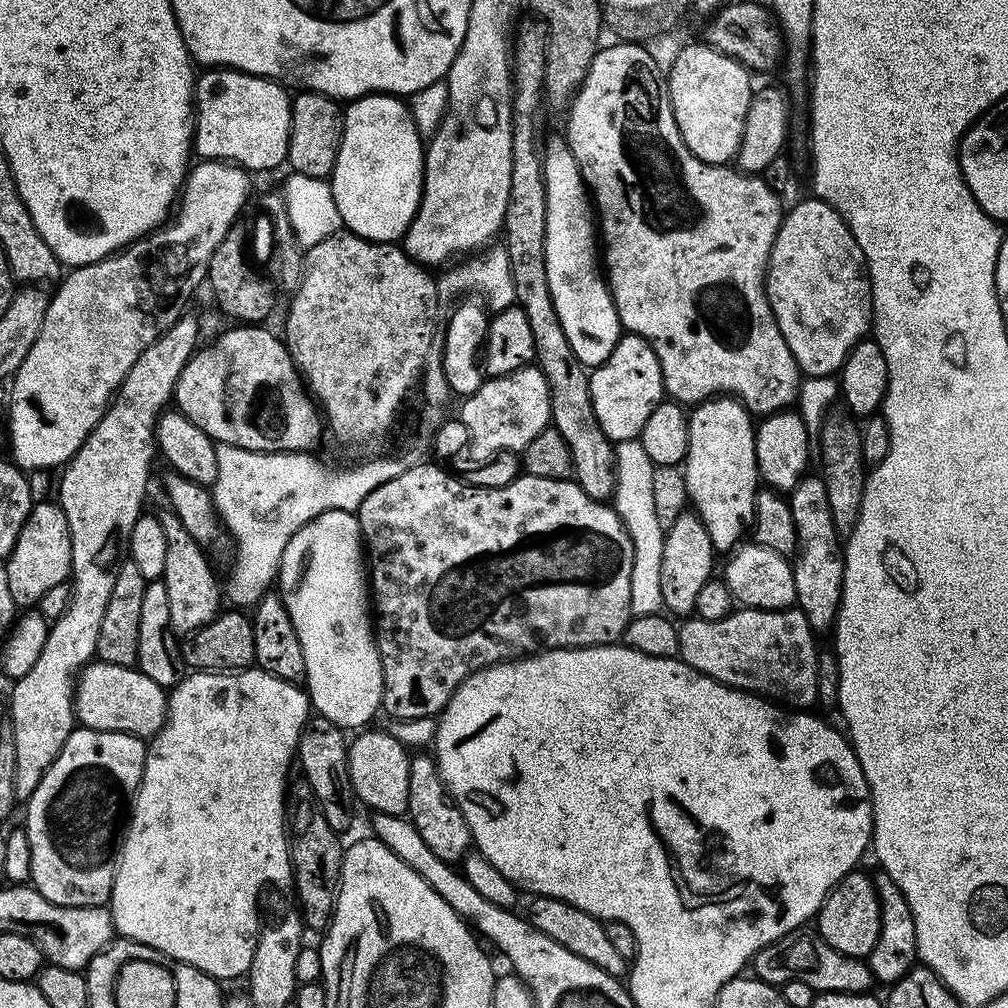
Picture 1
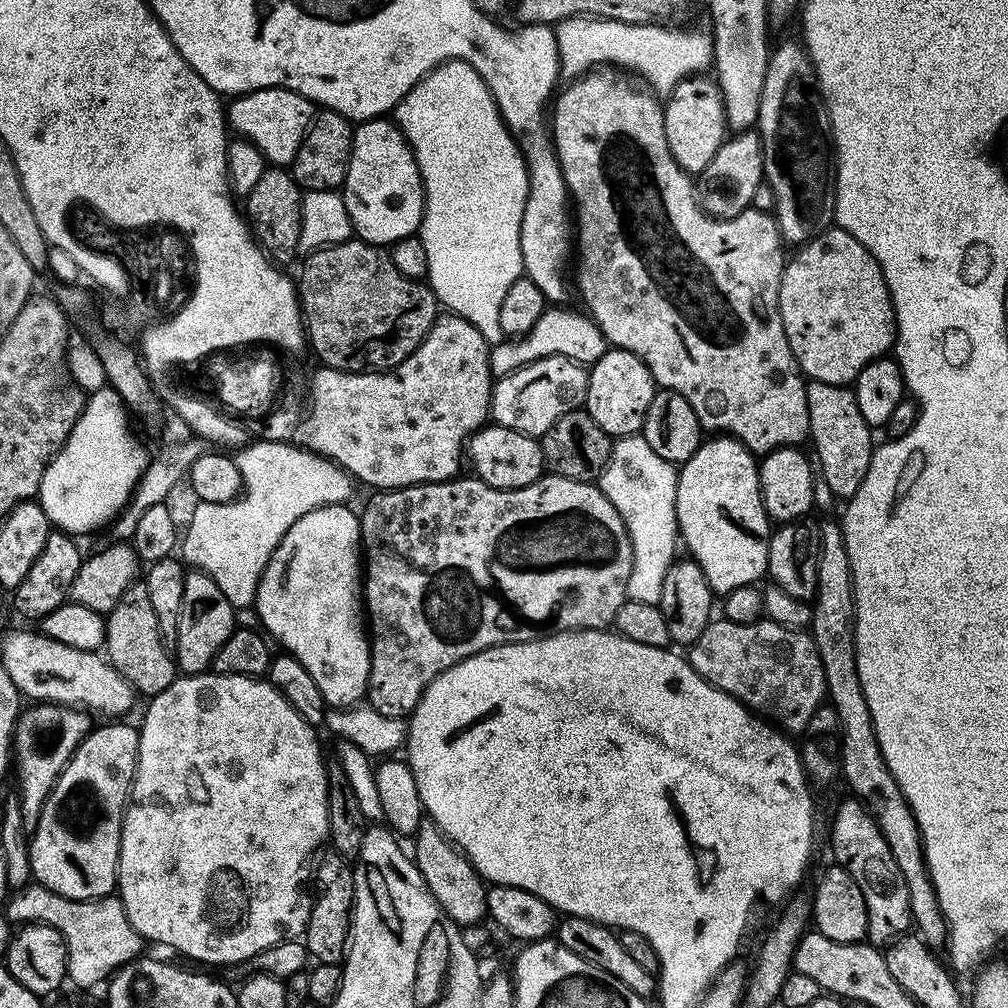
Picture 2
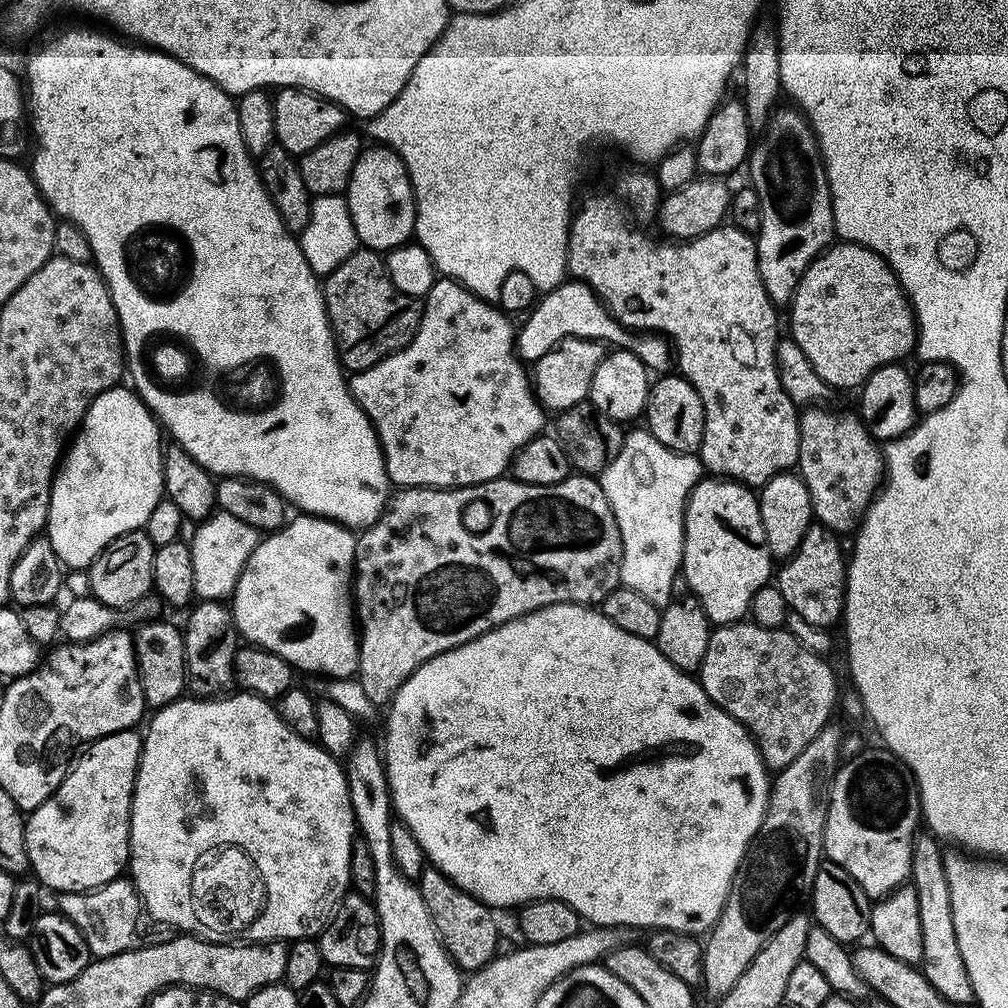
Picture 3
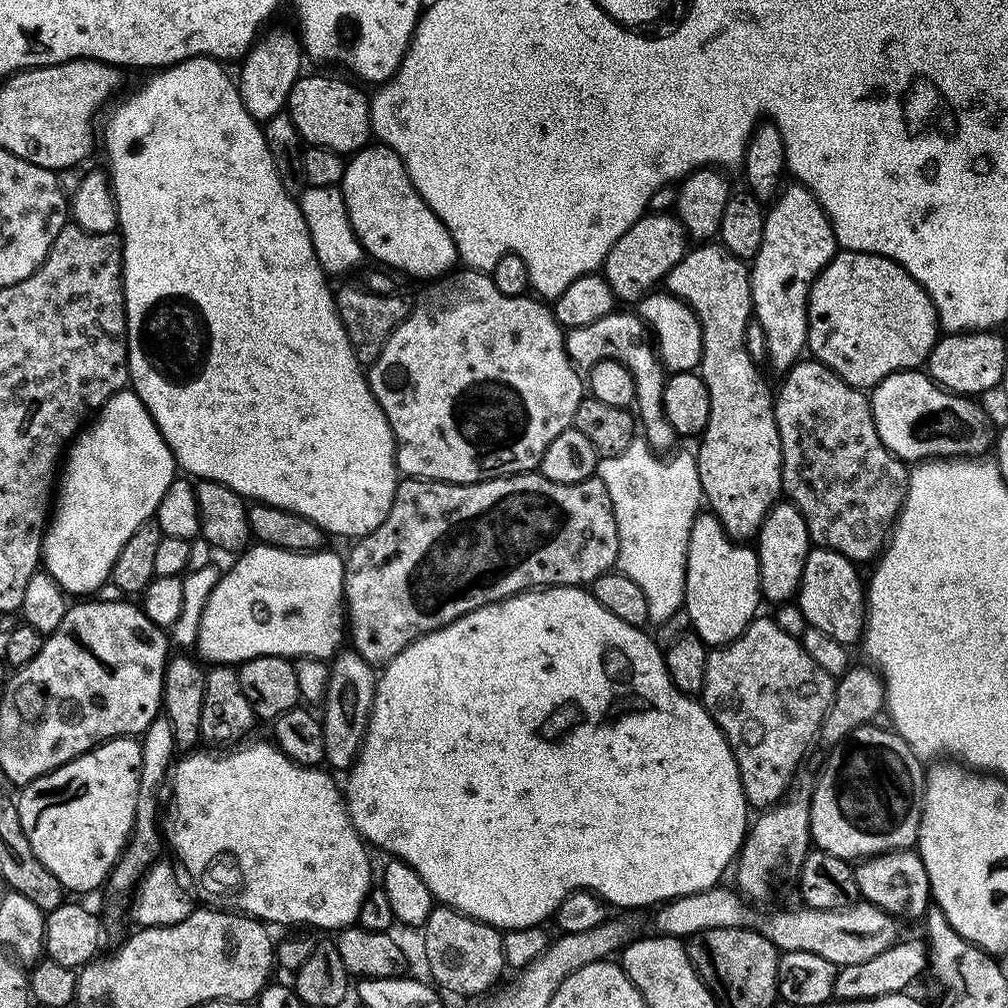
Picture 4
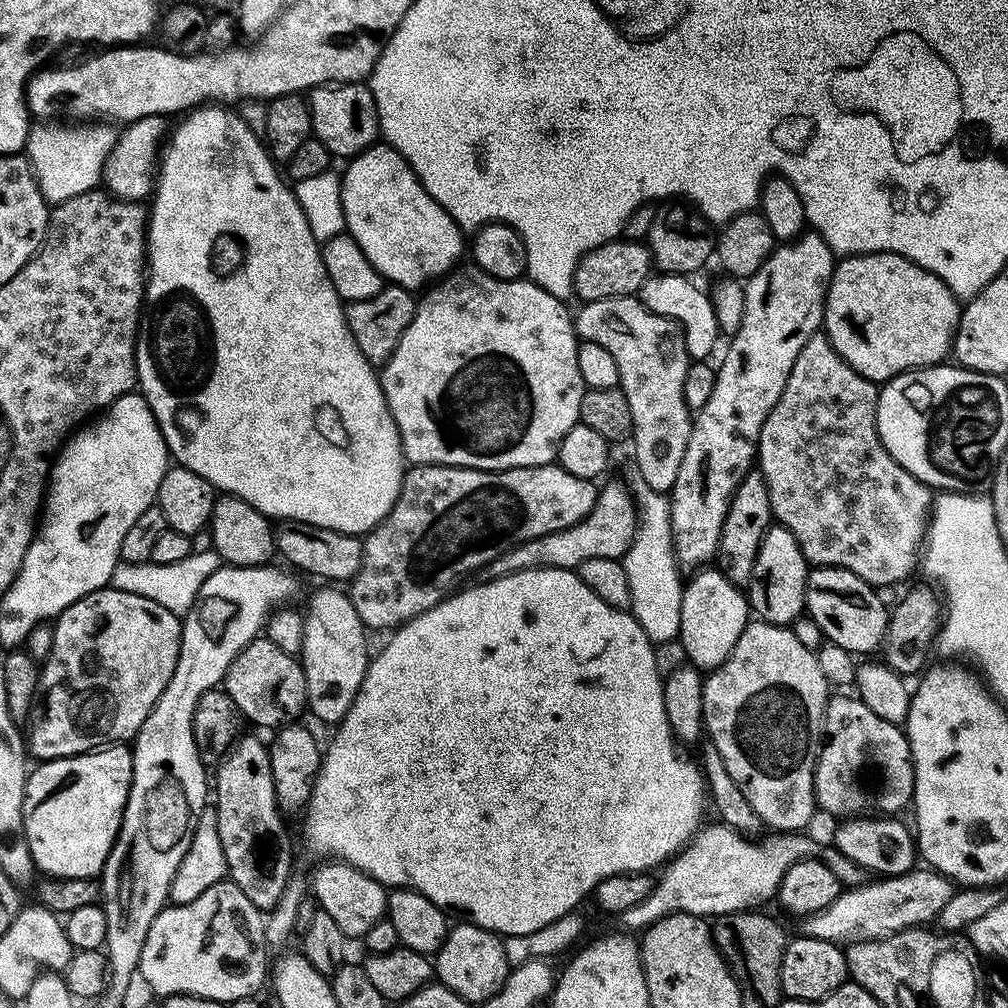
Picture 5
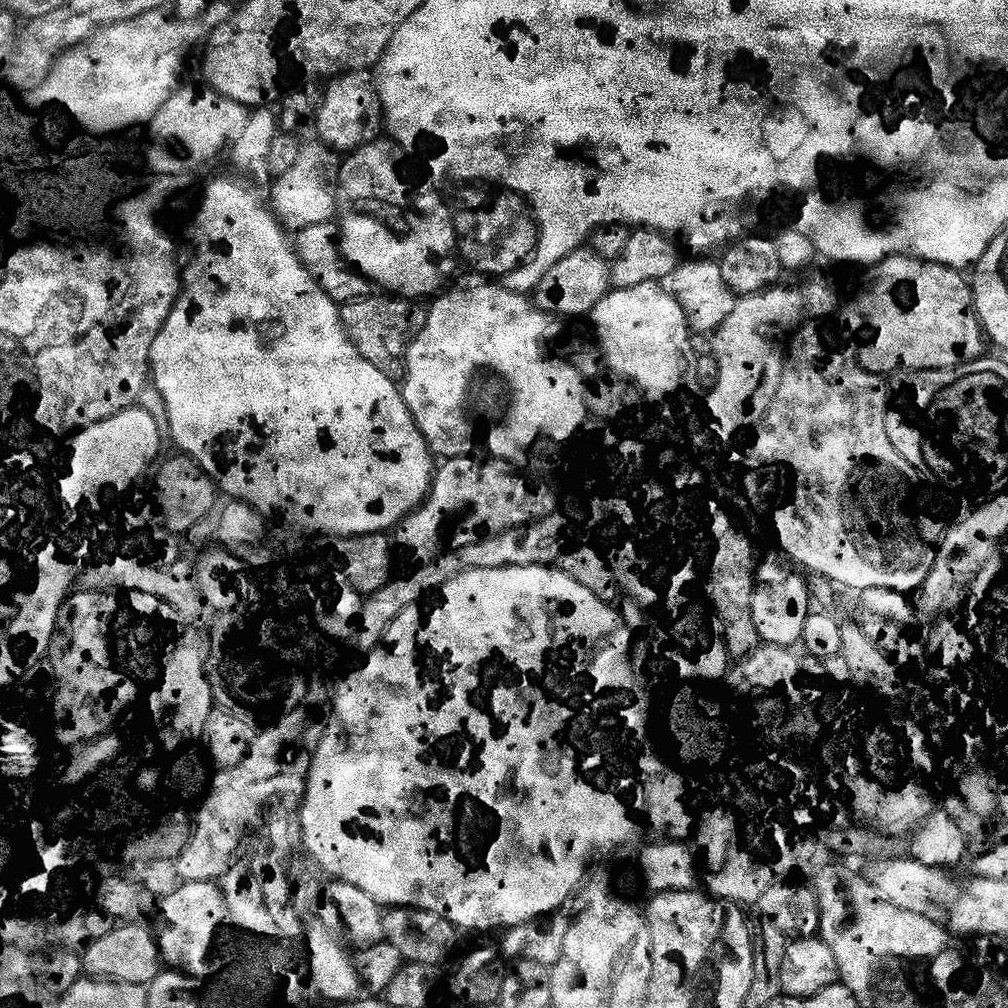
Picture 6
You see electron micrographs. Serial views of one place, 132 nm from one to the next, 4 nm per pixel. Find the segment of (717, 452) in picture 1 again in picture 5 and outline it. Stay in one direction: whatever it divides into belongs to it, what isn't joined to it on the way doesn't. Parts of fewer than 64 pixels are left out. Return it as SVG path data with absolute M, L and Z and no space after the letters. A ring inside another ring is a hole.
M708 566L697 571L692 580L683 585L684 597L680 603L680 631L678 641L684 647L687 663L694 668L711 670L717 668L734 650L734 642L750 623L750 605L745 589L730 582L719 567Z

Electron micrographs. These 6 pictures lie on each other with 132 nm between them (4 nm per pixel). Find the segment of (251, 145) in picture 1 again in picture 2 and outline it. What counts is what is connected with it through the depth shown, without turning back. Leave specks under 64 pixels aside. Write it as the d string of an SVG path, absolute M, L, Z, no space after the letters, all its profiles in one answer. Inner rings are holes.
M259 88L235 97L229 104L232 105L226 108L226 124L233 133L256 144L269 165L291 165L314 119L312 101L288 88Z

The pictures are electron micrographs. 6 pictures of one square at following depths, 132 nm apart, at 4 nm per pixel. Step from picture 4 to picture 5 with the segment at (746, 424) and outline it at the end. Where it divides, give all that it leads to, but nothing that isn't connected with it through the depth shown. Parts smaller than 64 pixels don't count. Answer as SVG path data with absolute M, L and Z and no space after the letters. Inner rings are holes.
M752 470L736 487L730 506L726 510L726 522L722 522L718 567L730 582L744 586L754 574L754 558L758 558L758 546L767 534L774 517L770 498L759 471Z

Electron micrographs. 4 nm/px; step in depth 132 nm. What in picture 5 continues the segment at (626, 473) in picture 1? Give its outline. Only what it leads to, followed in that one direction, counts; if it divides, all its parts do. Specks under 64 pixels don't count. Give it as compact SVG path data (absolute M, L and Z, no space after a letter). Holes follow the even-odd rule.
M640 482L634 488L634 503L638 513L636 537L622 561L626 578L630 578L630 611L648 637L675 637L680 631L680 603L684 593L682 572L672 551L668 496Z

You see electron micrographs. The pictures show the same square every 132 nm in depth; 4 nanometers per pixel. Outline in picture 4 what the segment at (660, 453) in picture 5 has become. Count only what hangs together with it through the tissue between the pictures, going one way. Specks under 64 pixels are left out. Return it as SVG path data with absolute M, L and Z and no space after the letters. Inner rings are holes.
M610 311L604 317L590 322L589 325L580 325L577 328L568 328L564 333L564 348L577 369L587 370L593 368L603 360L617 360L630 370L636 387L635 403L640 404L638 411L638 424L642 429L643 439L648 441L651 448L668 450L672 443L678 440L672 423L664 409L664 382L666 369L657 355L657 349L650 339L649 329L635 311Z

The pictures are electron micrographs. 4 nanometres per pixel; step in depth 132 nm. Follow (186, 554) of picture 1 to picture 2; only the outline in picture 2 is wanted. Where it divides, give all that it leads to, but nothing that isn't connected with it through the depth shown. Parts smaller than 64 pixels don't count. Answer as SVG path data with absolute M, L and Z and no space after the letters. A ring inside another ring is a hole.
M188 570L184 573L182 590L182 614L178 618L178 630L174 645L177 669L186 676L199 676L212 668L212 659L226 644L226 638L238 627L237 609L233 608L226 594L218 588L214 578L206 572Z

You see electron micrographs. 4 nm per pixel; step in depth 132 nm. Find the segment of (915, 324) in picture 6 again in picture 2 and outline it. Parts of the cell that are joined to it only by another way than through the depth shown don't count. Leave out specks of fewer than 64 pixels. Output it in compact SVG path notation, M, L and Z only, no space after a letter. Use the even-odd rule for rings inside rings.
M829 226L807 244L795 249L796 257L784 265L780 279L780 313L790 350L801 373L809 381L851 385L870 362L887 357L896 343L896 311L886 278L870 250L846 230Z

